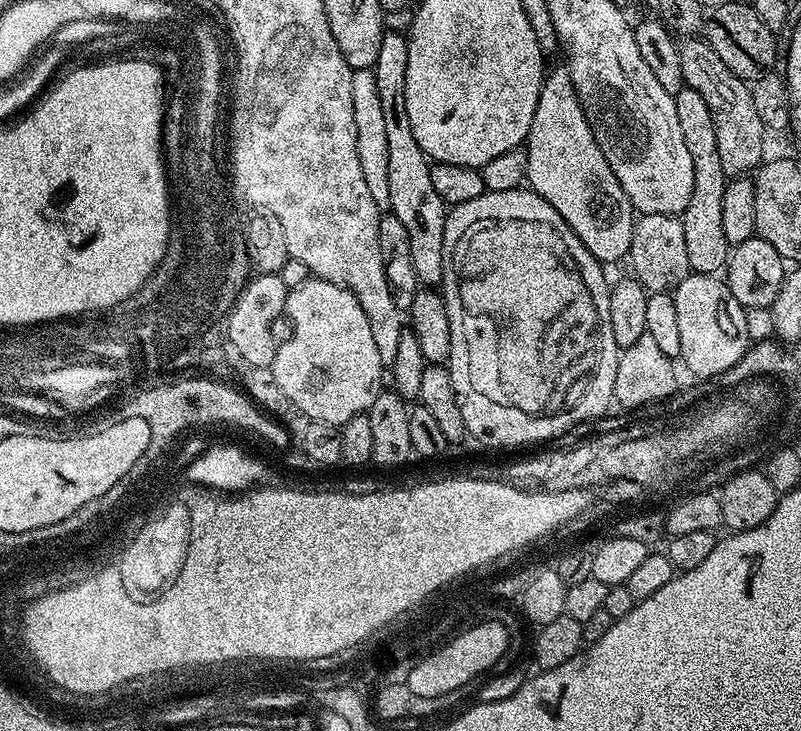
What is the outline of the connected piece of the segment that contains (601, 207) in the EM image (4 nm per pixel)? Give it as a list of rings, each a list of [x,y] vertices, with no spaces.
[[[560,66],[547,73],[534,110],[534,122],[526,141],[528,153],[527,187],[537,192],[578,234],[582,246],[594,254],[601,265],[609,266],[628,255],[637,217],[626,190],[614,178],[602,146],[590,130],[590,122],[578,102],[567,67]]]

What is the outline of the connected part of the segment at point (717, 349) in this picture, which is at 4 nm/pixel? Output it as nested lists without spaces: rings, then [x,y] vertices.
[[[690,274],[672,292],[682,341],[679,359],[696,376],[715,378],[748,353],[749,313],[730,294],[727,283],[712,274]]]

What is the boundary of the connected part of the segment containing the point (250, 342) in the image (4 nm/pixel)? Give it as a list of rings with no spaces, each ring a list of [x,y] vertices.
[[[259,274],[253,275],[240,291],[240,296],[236,299],[236,304],[231,312],[226,316],[227,340],[236,340],[236,348],[248,356],[252,363],[248,368],[271,368],[276,349],[278,347],[278,335],[272,327],[276,324],[276,319],[285,315],[288,306],[288,293],[290,289],[286,282],[282,282],[279,274]]]

